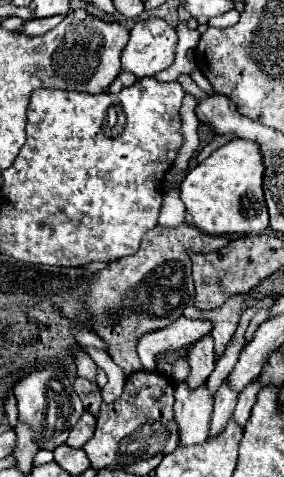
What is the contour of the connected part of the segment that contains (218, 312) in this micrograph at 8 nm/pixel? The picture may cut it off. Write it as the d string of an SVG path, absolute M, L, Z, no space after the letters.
M237 294L237 296L231 296L221 308L215 308L211 312L201 312L195 306L187 306L183 310L183 314L187 318L209 318L209 320L213 320L215 328L213 328L211 336L215 338L215 354L221 356L227 342L231 340L237 324L239 324L239 316L243 312L241 304L243 304L243 296Z

